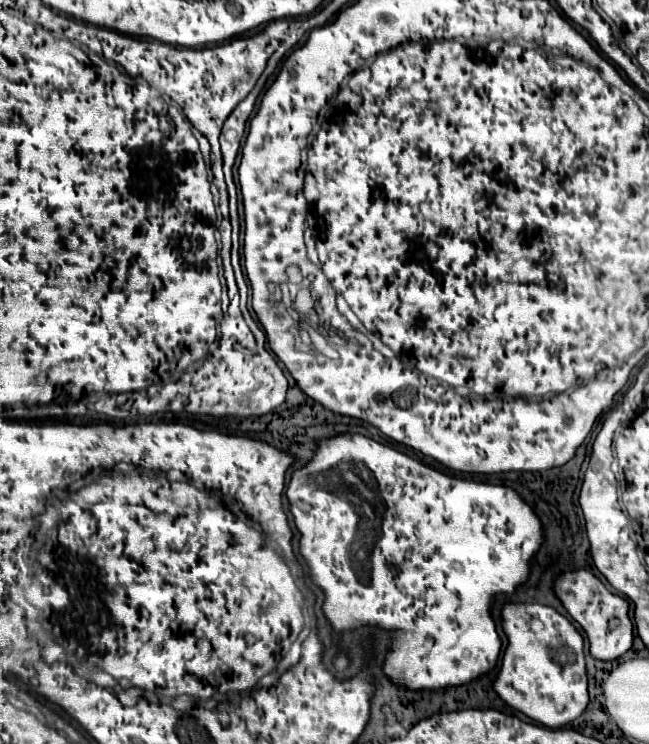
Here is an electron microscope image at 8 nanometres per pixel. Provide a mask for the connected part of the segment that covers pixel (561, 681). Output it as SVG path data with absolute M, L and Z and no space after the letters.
M505 602L501 606L501 626L503 632L507 634L507 650L503 654L499 674L493 680L493 690L497 692L497 696L507 706L523 712L527 718L547 728L561 728L579 718L589 704L589 694L587 694L583 638L577 632L577 628L557 610L543 604L527 604L527 602Z

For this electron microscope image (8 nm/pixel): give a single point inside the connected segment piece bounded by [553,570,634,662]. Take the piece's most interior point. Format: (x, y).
(604, 616)

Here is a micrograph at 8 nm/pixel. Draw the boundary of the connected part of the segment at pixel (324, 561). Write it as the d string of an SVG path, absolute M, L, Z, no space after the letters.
M345 434L337 438L327 438L319 442L313 460L293 472L291 484L287 488L287 498L291 502L291 512L295 516L297 530L301 532L301 552L307 558L313 580L327 592L327 604L325 604L325 616L333 624L337 632L357 628L357 626L379 626L391 632L391 648L387 654L387 660L383 664L383 672L395 680L397 684L411 688L411 690L425 690L425 688L441 688L441 686L459 686L463 682L471 682L481 674L487 674L495 668L499 652L501 652L501 638L497 636L495 622L489 614L489 602L495 594L505 592L513 594L521 582L527 580L527 570L533 554L539 550L543 542L543 528L537 514L521 500L521 496L505 486L493 486L493 484L481 484L481 482L469 482L463 478L447 476L435 468L429 468L395 448L383 446L371 438L365 438L361 434Z

